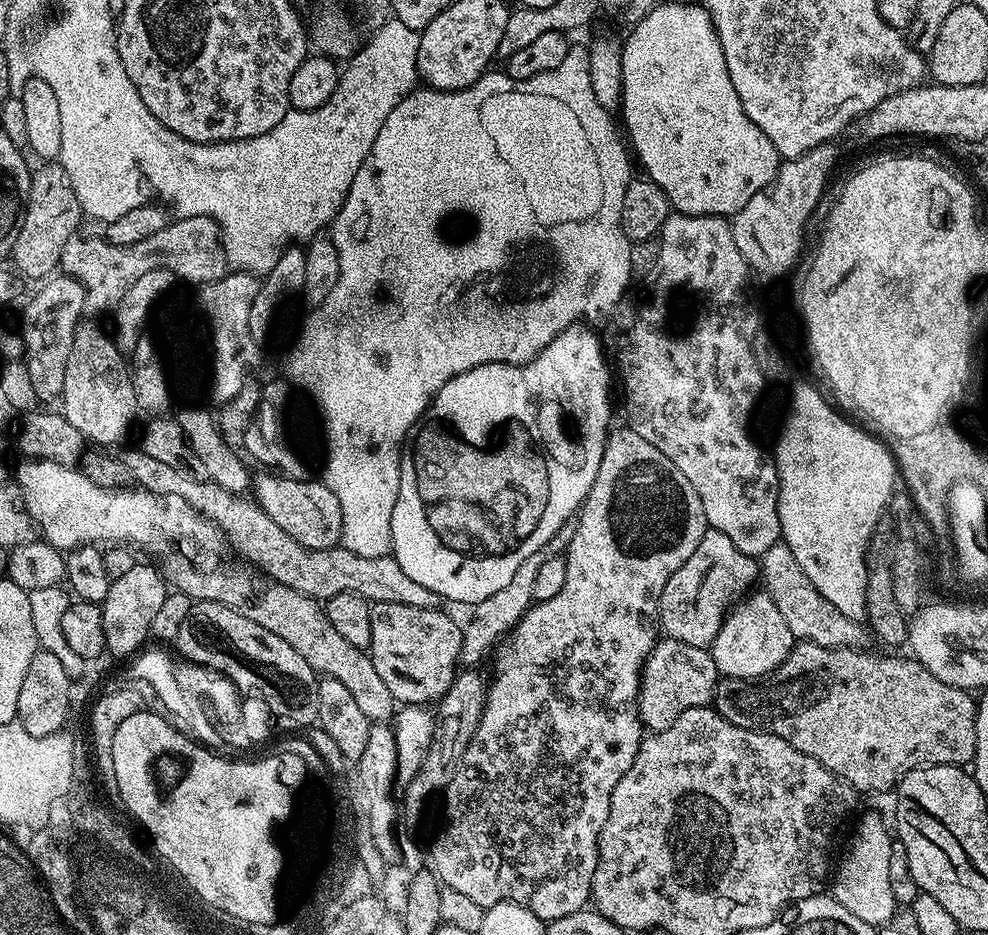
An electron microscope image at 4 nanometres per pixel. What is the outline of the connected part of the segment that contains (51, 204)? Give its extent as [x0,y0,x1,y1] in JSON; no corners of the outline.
[11,162,82,282]

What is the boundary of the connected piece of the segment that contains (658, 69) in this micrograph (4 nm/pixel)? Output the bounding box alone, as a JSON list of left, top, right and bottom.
[622,2,782,216]

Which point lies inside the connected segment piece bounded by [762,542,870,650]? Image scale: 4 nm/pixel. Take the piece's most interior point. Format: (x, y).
(812, 619)

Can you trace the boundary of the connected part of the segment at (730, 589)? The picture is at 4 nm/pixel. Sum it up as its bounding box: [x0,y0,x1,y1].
[659,527,758,649]

